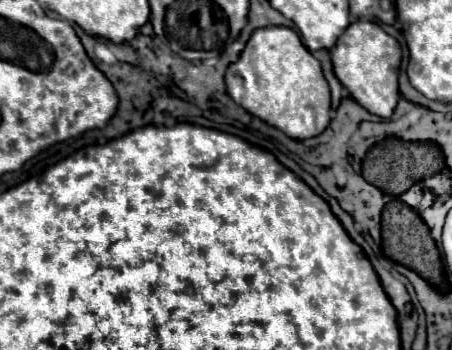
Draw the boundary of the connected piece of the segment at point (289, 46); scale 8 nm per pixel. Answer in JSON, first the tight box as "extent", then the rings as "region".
{"extent":[225,26,331,140],"region":[[[271,26],[271,28],[259,28],[253,32],[249,38],[245,50],[241,52],[239,60],[227,68],[225,74],[225,84],[229,96],[243,106],[249,114],[261,118],[263,122],[279,128],[285,132],[289,138],[295,140],[307,140],[313,136],[319,136],[327,126],[329,126],[329,110],[331,110],[331,100],[329,100],[329,84],[323,78],[321,64],[313,54],[303,46],[299,34],[291,28],[283,26]]]}

